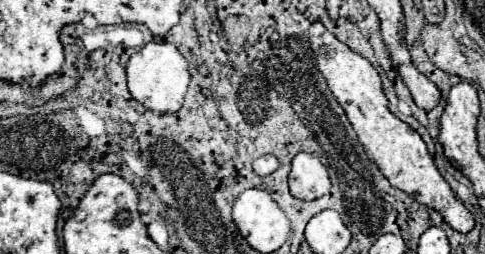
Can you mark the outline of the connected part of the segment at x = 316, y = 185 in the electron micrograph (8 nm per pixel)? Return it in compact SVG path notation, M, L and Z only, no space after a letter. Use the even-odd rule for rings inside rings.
M299 153L291 163L289 173L291 195L303 201L313 201L329 193L331 181L327 167L309 153Z

